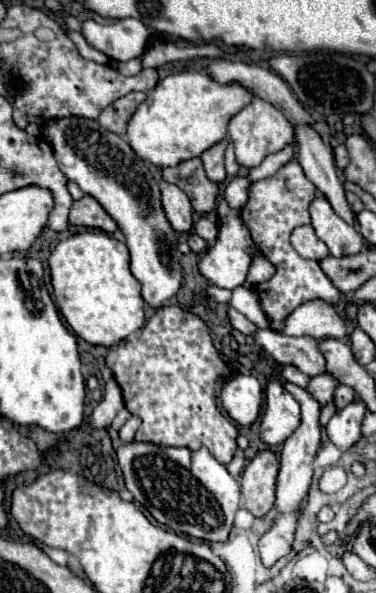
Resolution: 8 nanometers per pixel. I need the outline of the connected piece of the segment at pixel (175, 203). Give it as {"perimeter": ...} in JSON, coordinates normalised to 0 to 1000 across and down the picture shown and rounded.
{"perimeter":[[[428,310],[428,337],[434,337],[434,351],[455,381],[487,395],[508,391],[513,354],[508,354],[508,341],[497,327],[465,310]]]}

